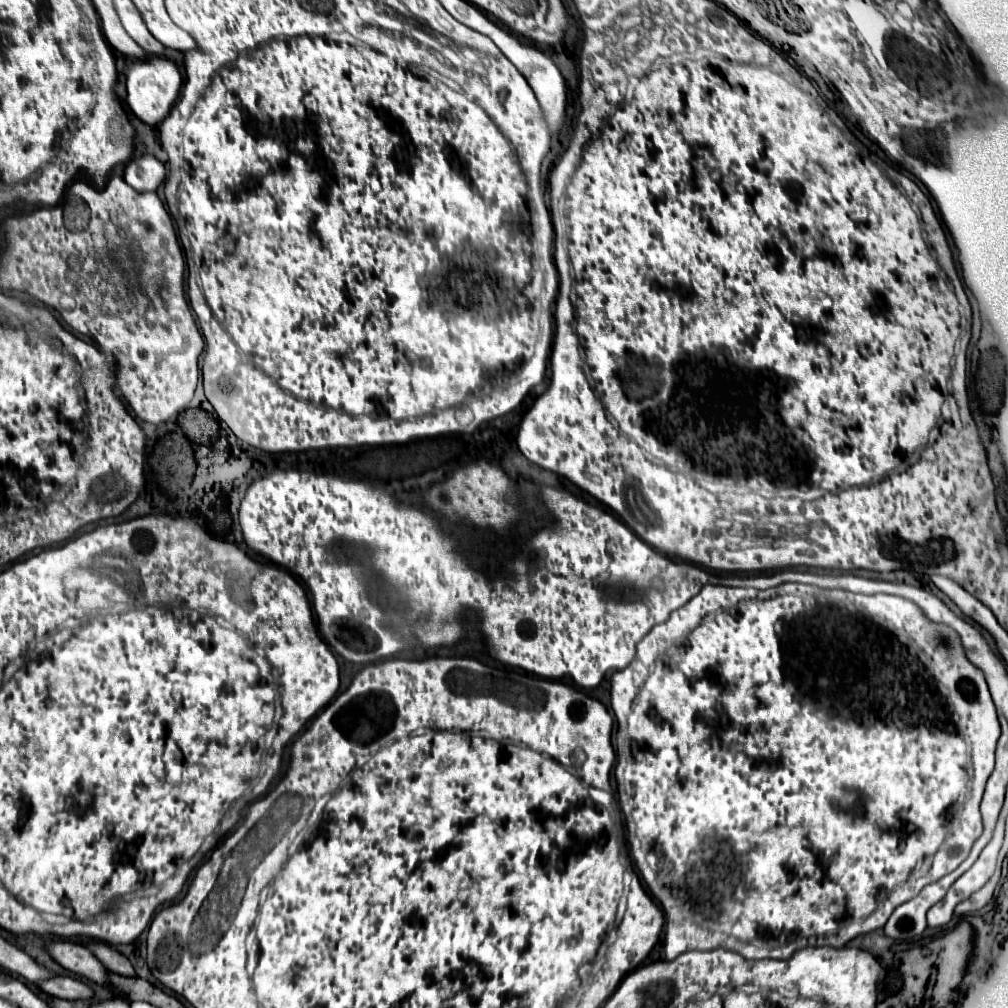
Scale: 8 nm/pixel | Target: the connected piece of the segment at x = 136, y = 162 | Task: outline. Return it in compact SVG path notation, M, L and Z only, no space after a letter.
M141 154L127 162L123 178L137 192L155 192L157 186L165 180L165 166L155 156Z

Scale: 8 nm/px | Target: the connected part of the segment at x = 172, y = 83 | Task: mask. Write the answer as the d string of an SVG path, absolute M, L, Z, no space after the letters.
M147 56L145 60L131 62L127 70L127 104L135 112L137 118L141 118L145 124L157 126L171 110L175 98L179 96L183 84L183 76L179 72L179 66L175 60L167 56Z

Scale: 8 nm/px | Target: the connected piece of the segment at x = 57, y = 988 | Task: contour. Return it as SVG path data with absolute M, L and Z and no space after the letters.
M51 976L47 980L39 980L35 982L43 992L57 996L57 998L65 998L65 1000L89 1000L93 996L91 988L87 984L83 984L81 980L69 978L69 976Z

